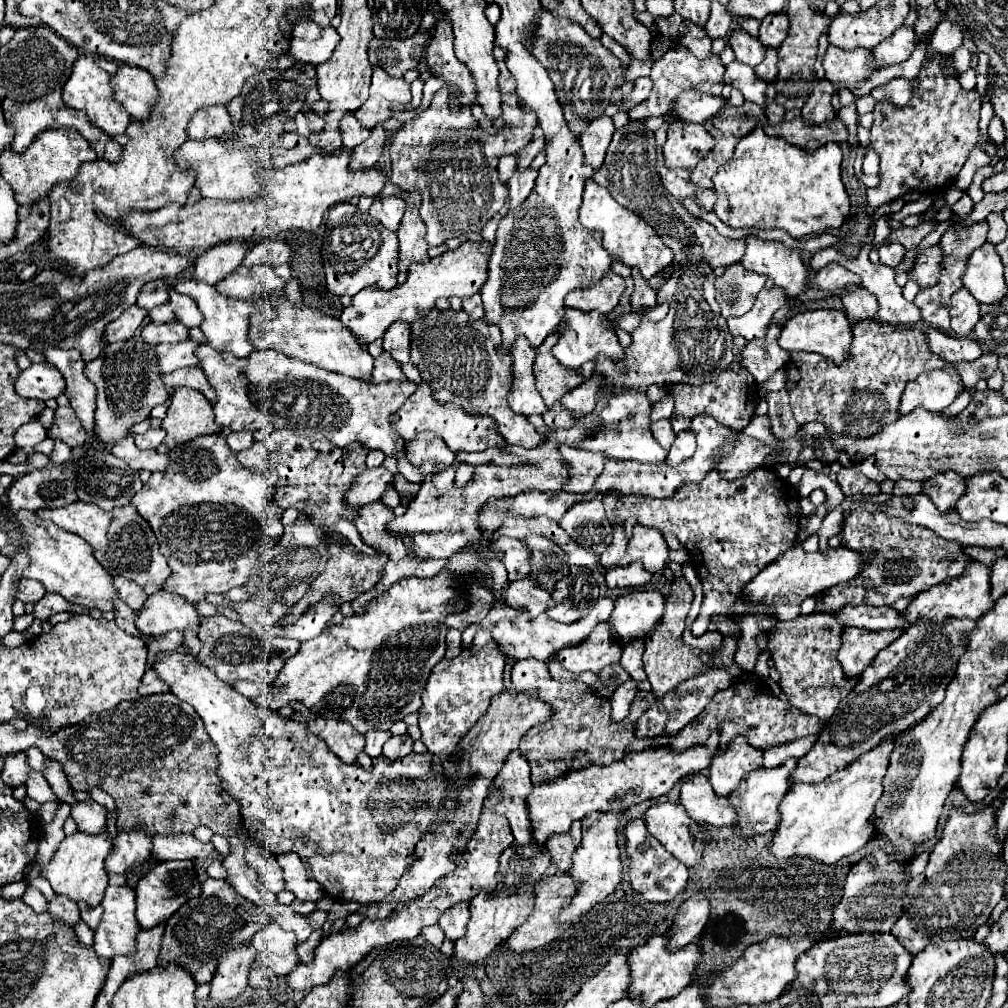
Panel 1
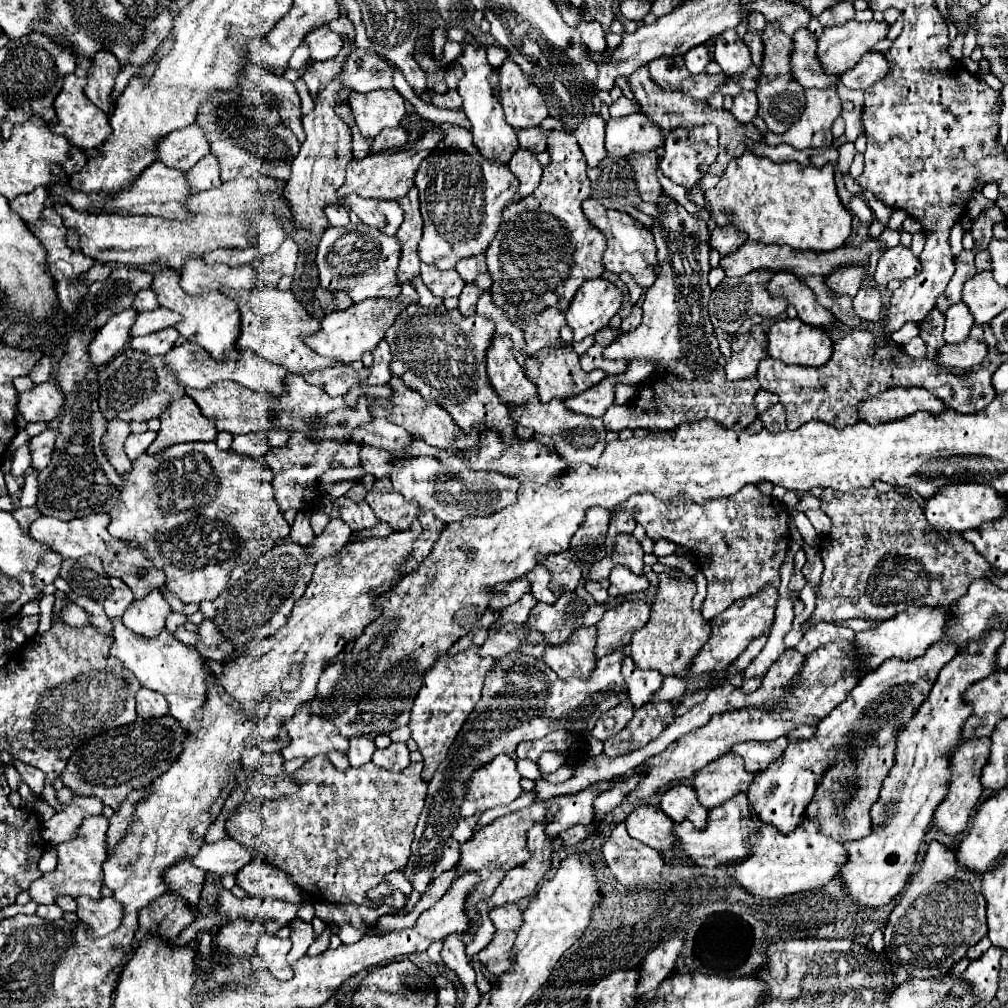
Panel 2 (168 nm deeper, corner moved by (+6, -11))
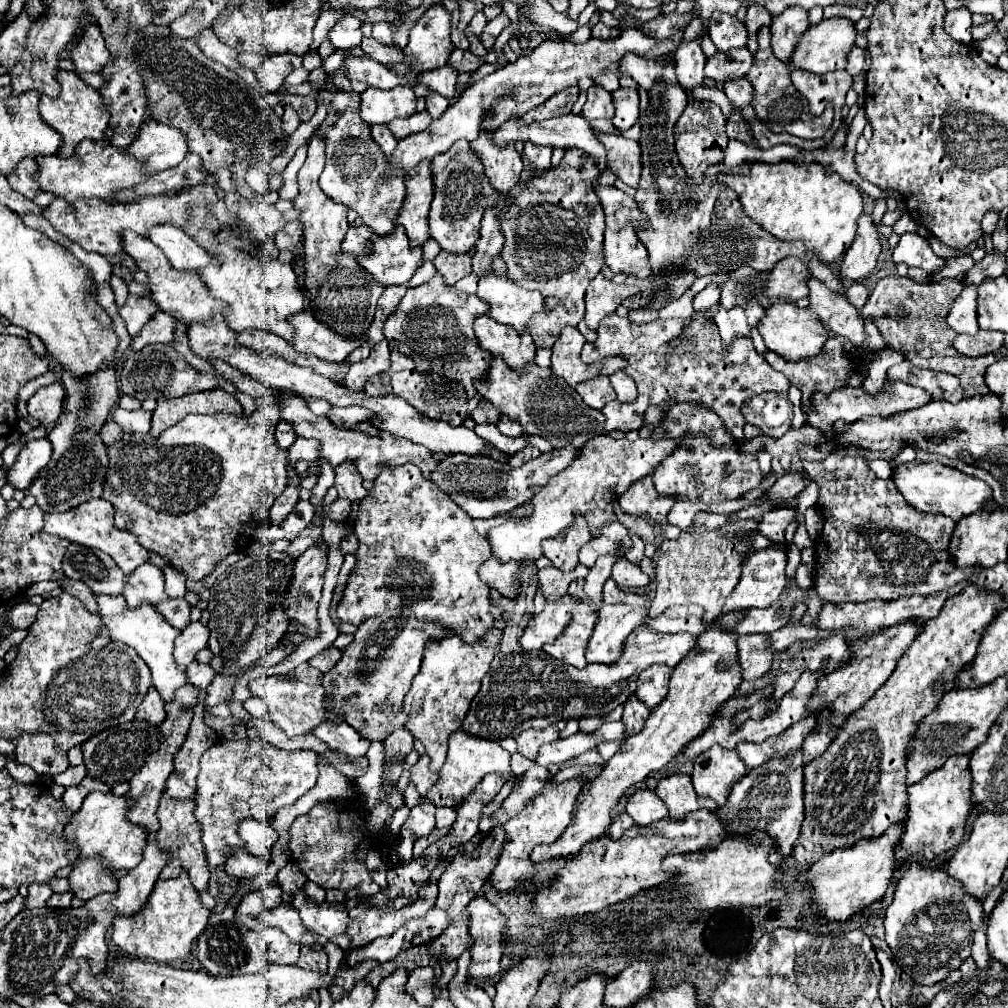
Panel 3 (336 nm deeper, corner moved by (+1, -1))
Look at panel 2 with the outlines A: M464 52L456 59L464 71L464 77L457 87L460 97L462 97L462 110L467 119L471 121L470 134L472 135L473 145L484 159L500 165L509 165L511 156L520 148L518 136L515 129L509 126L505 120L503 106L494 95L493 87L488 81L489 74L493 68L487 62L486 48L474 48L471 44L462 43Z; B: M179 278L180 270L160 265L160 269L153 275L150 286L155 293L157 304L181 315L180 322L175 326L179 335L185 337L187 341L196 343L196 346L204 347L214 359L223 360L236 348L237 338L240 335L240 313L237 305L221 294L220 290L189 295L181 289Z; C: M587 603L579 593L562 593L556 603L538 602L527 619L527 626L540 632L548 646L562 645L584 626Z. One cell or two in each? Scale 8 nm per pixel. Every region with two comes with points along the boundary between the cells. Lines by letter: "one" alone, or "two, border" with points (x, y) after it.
A: one
B: one
C: one

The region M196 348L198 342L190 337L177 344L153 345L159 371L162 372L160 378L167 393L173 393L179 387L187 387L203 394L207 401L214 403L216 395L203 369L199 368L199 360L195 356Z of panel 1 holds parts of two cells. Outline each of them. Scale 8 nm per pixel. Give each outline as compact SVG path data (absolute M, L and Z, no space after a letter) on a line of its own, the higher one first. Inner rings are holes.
M187 338L177 344L161 343L153 345L155 355L158 358L158 368L162 373L171 373L181 368L196 367L199 364L195 349L198 342L192 338Z
M196 367L181 368L171 373L162 373L161 381L167 390L167 393L173 393L179 387L187 387L196 390L205 396L210 403L216 399L215 392L211 388L203 369Z

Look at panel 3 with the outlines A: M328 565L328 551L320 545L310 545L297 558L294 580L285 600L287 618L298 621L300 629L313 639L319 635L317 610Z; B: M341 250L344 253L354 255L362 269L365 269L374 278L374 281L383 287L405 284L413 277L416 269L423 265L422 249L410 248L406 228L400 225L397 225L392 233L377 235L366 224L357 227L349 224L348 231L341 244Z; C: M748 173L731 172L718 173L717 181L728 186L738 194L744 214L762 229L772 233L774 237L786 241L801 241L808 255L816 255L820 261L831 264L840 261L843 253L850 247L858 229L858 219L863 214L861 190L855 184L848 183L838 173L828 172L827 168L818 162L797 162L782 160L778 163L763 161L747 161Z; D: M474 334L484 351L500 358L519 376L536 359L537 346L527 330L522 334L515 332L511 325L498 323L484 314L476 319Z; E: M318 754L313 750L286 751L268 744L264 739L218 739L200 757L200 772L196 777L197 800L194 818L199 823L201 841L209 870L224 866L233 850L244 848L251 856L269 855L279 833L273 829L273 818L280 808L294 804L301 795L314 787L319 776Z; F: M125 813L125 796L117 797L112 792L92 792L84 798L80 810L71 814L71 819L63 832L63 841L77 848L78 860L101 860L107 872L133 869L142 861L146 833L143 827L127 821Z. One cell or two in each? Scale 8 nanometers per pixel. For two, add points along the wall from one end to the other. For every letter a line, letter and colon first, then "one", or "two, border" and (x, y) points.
A: one
B: one
C: one
D: one
E: two, border (271, 823), (256, 818), (243, 819), (236, 829), (243, 847)
F: one

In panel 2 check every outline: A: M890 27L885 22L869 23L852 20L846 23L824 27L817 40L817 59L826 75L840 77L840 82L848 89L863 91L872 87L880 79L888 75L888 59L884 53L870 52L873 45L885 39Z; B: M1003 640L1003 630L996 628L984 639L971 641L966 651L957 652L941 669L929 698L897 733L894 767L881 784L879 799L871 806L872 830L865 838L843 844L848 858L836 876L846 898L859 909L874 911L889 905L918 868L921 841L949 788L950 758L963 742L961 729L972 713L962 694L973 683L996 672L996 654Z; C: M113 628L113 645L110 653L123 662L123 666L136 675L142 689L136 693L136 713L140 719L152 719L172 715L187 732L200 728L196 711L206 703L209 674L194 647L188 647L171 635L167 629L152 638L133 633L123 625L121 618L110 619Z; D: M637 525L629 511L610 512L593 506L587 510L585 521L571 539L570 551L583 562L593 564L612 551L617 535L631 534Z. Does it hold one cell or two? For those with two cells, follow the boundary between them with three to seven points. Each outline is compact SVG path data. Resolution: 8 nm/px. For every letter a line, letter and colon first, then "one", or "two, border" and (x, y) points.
A: two, border (869, 51), (854, 64), (839, 76)
B: one
C: two, border (142, 687), (145, 686), (161, 694), (166, 700), (168, 713)
D: two, border (613, 513), (605, 530), (604, 544), (607, 552)

